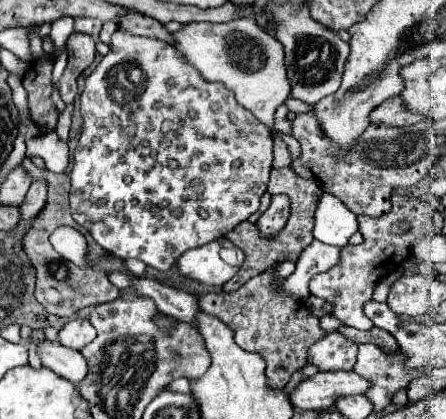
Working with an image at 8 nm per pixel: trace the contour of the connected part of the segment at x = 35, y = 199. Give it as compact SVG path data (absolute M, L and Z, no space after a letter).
M42 179L32 181L30 191L28 191L28 195L26 195L26 199L24 199L22 207L20 207L24 221L38 215L38 211L40 211L40 209L44 207L44 203L46 203L46 193L48 193L46 181L42 181Z

